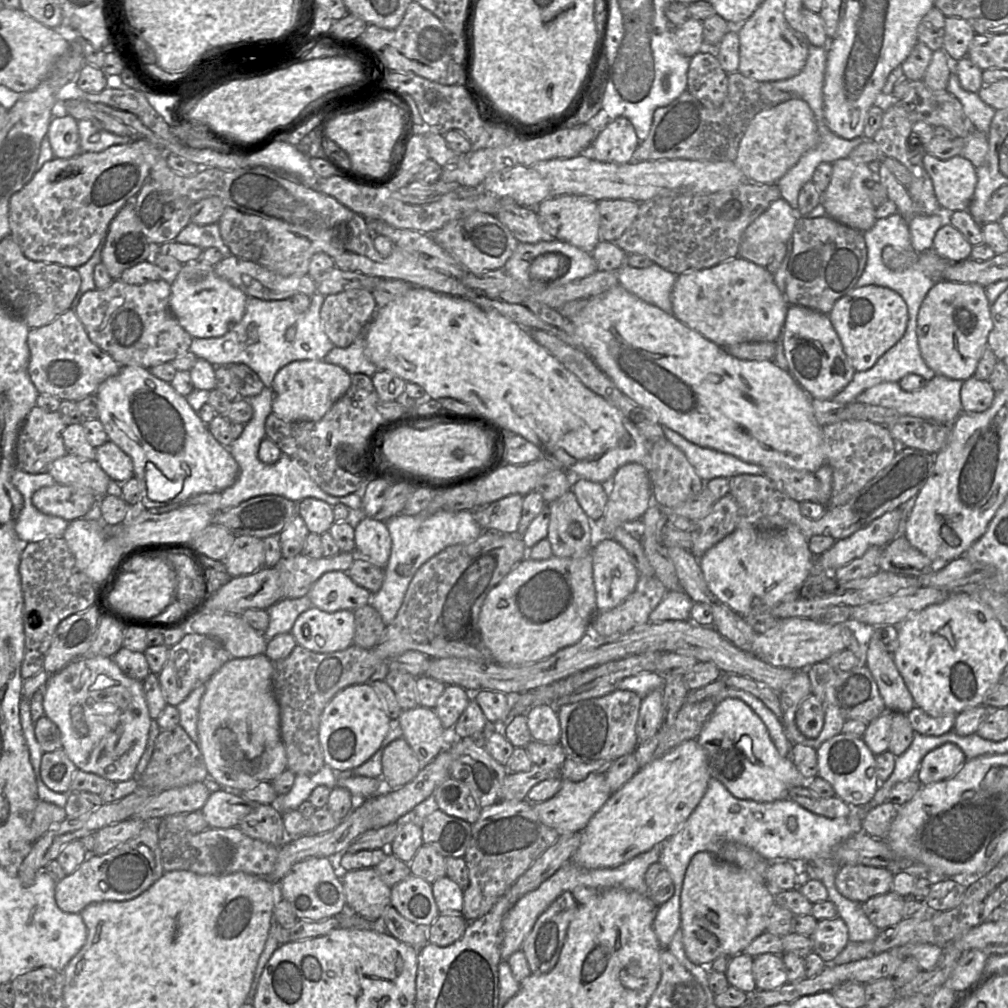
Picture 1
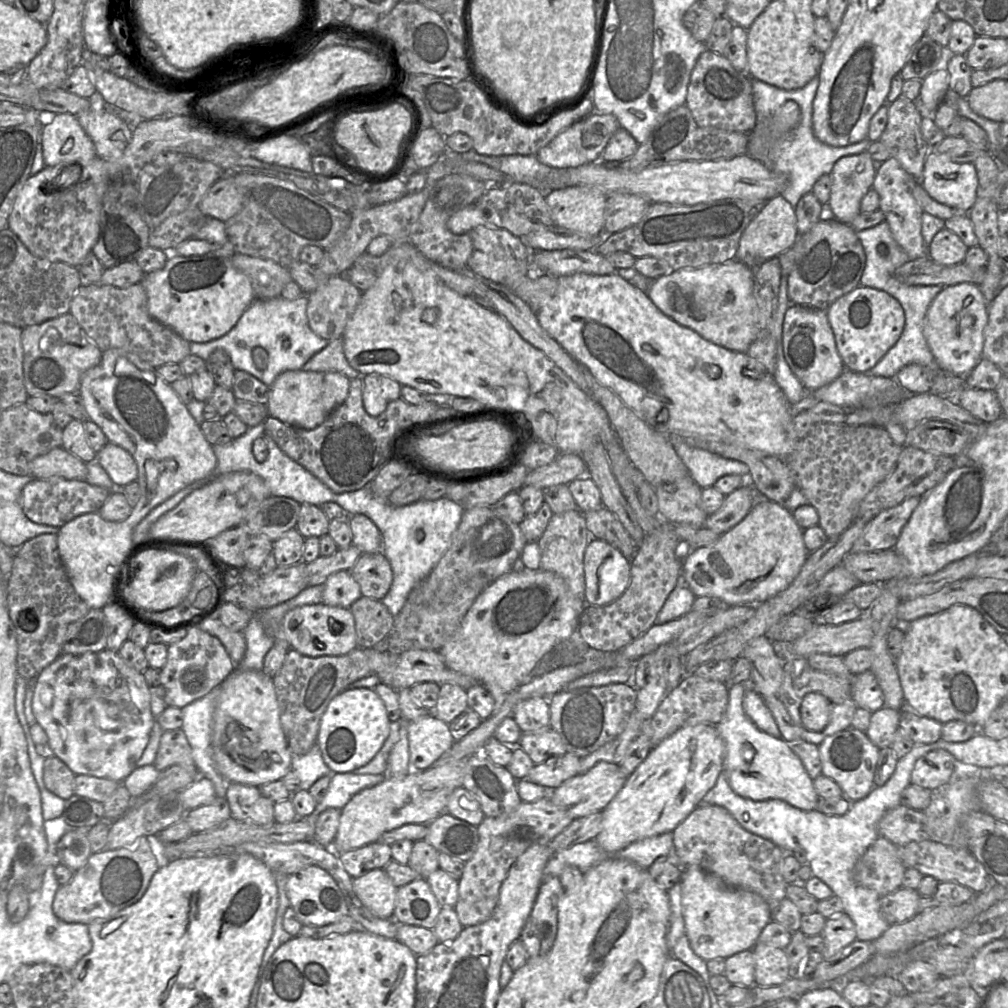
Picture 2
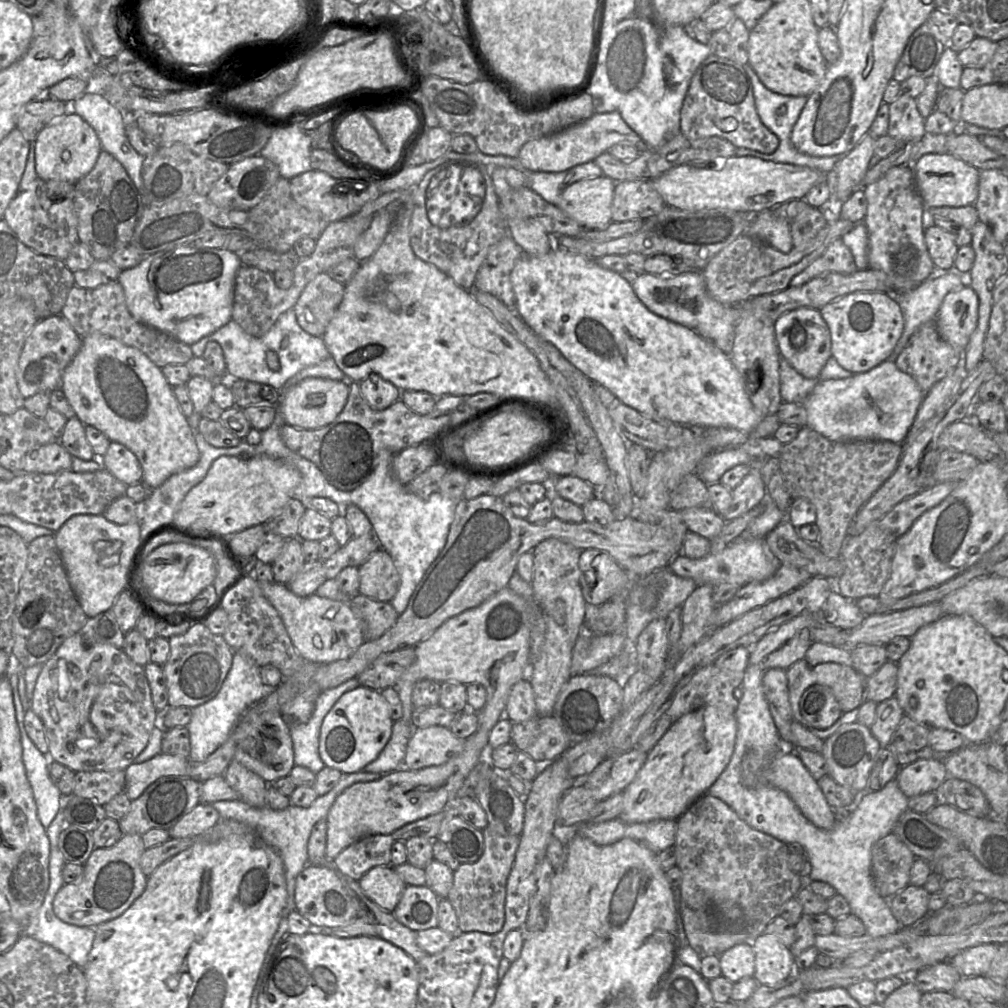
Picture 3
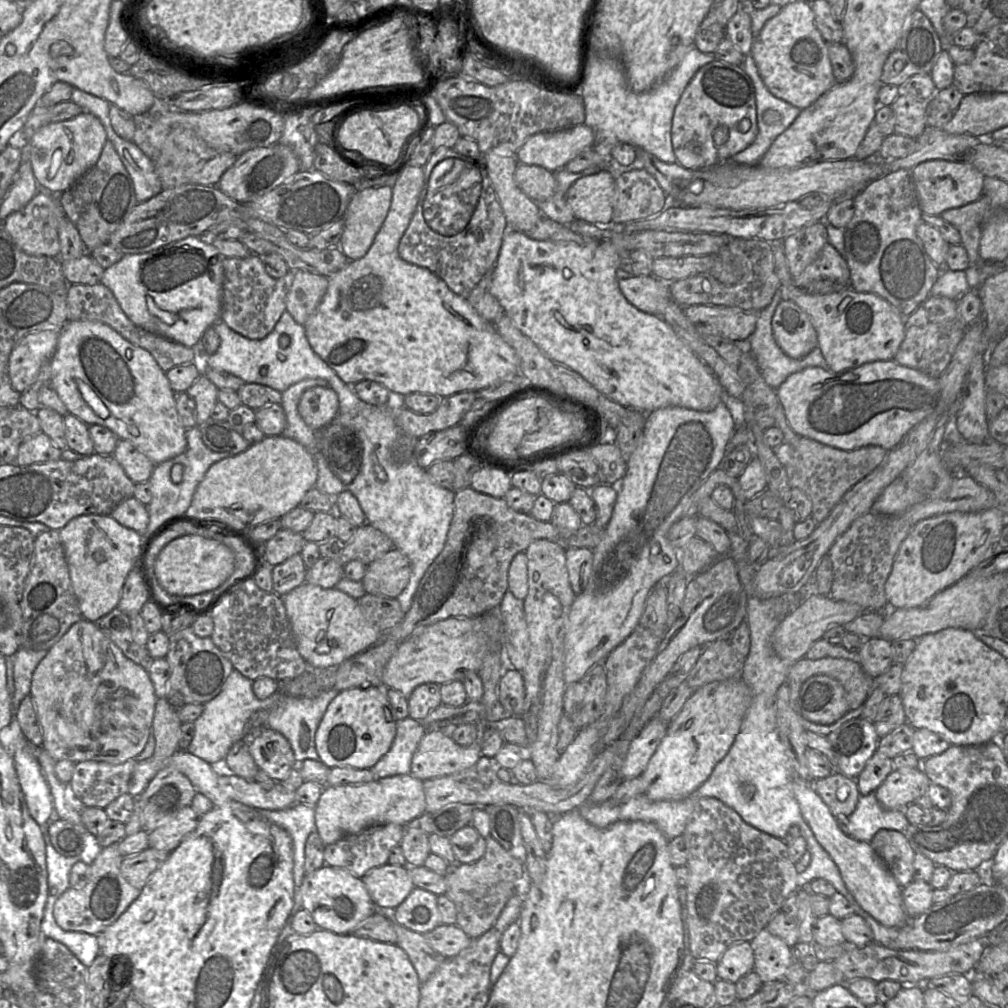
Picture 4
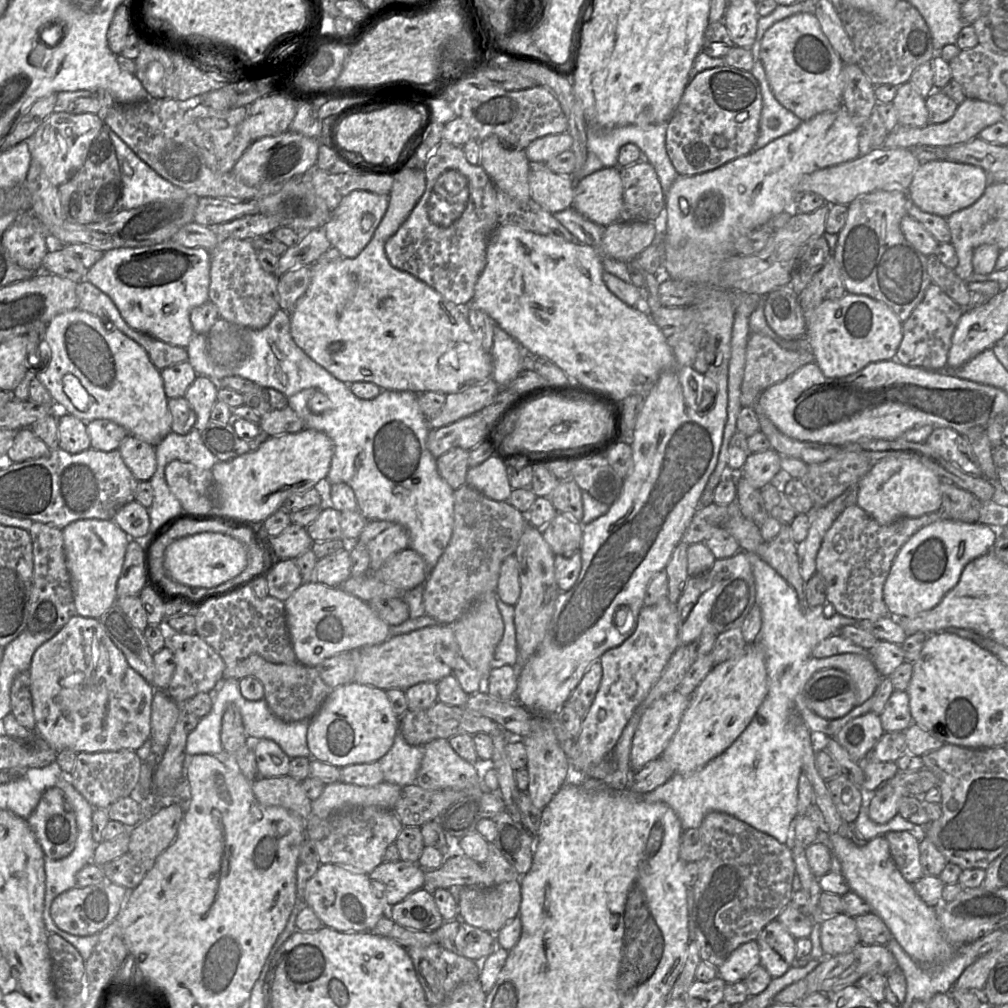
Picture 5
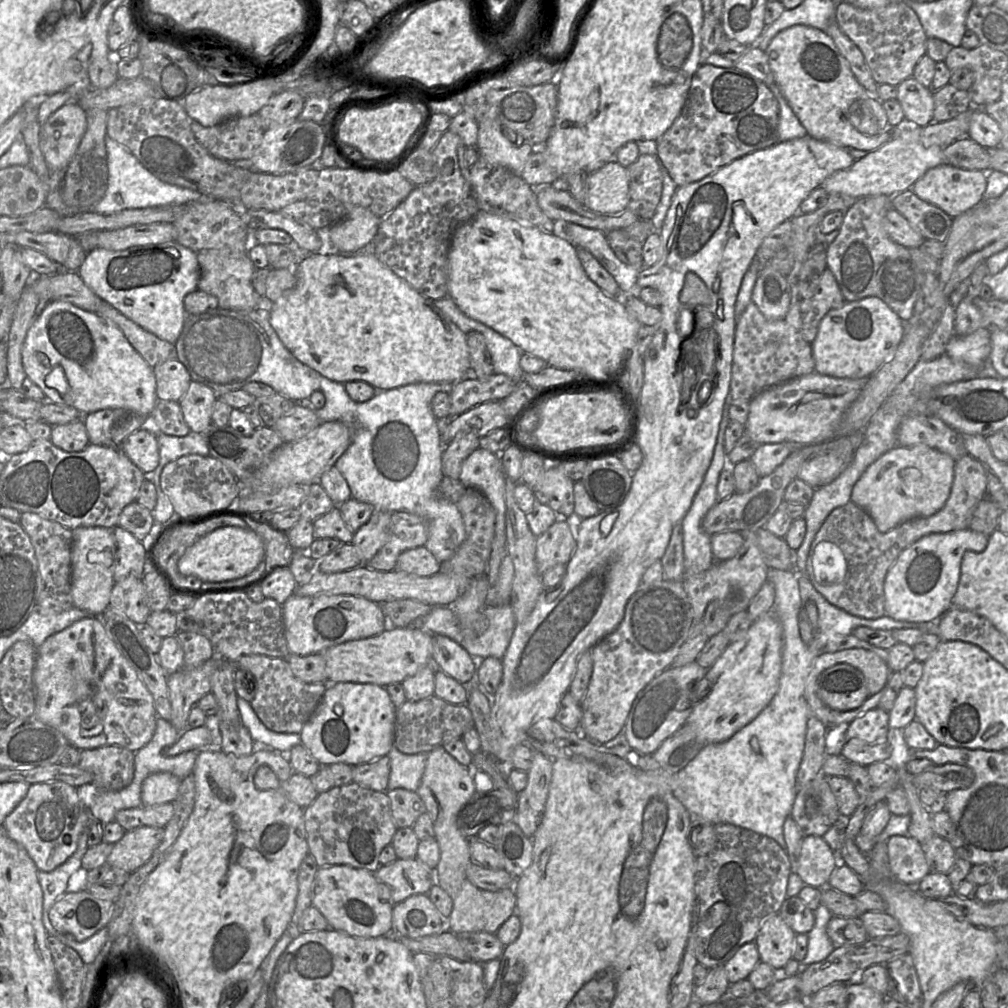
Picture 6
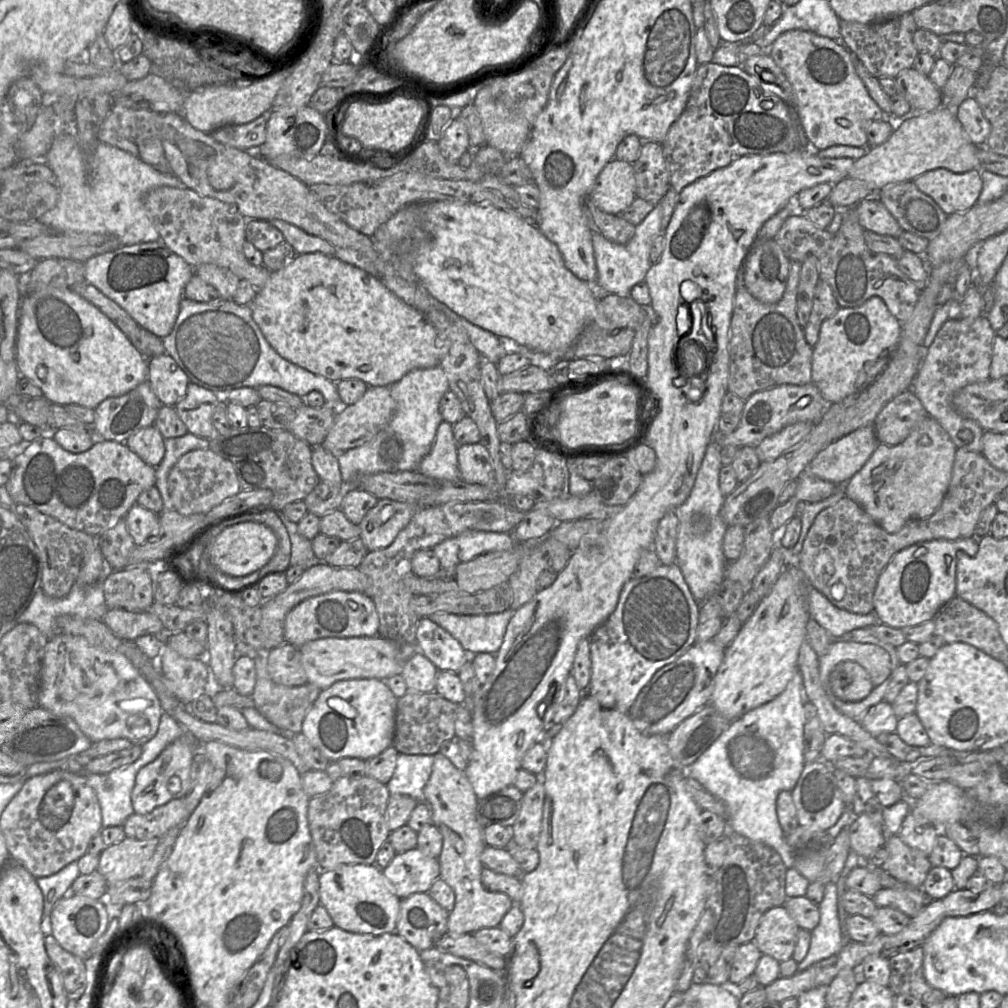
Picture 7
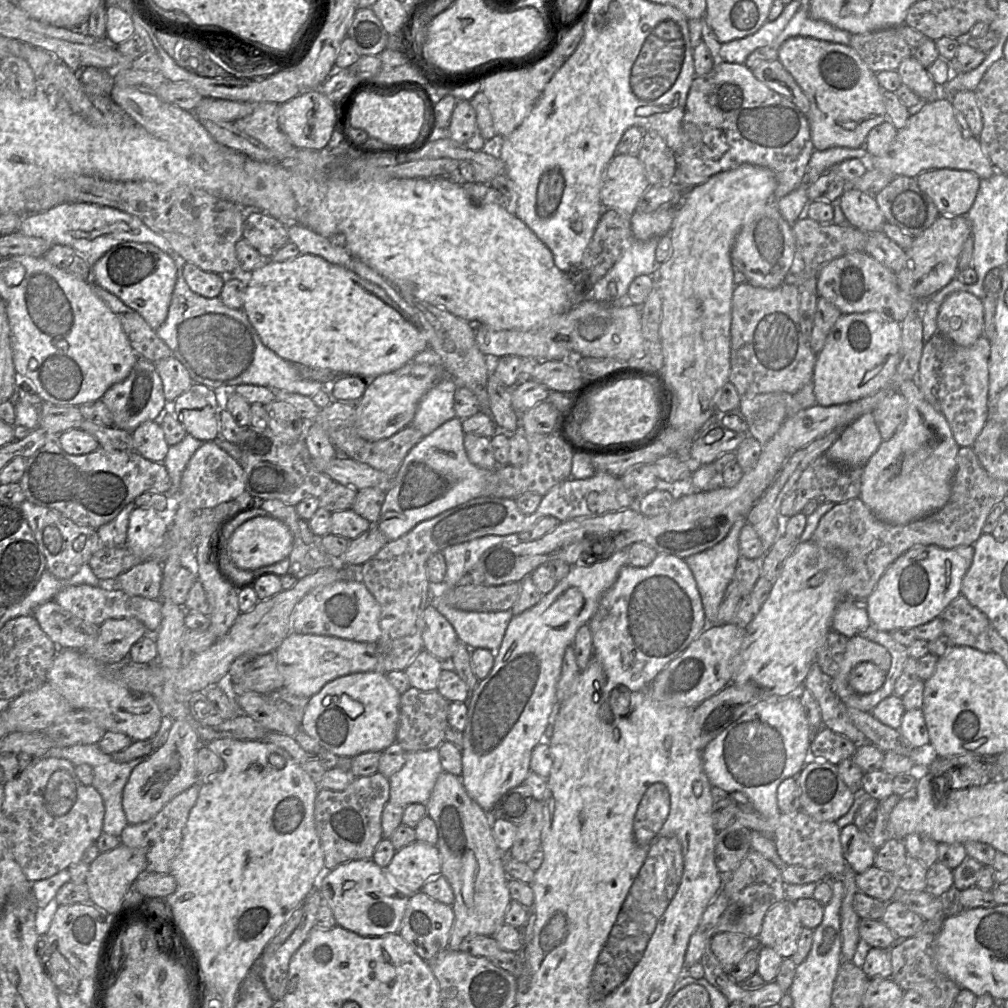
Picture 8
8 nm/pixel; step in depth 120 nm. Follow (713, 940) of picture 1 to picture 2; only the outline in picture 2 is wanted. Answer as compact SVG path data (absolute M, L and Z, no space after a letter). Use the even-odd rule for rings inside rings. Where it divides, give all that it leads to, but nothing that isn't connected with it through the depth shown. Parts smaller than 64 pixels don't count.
M698 866L682 869L680 882L685 935L694 953L705 961L752 950L763 928L772 920L772 912L759 894L730 887Z

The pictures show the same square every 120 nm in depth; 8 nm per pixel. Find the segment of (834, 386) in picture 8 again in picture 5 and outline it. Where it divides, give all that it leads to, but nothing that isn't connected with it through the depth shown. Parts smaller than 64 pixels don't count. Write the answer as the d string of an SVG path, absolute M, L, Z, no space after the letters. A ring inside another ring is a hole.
M846 293L840 299L823 301L811 313L805 337L822 373L840 378L872 362L895 359L903 339L903 323L885 303L867 295Z

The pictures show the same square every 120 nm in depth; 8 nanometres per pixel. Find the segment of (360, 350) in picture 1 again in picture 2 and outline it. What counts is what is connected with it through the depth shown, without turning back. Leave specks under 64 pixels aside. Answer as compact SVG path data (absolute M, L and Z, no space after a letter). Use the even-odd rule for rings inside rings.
M342 338L329 341L328 345L312 356L302 367L305 371L336 371L344 374L349 379L362 377L354 369L344 354Z

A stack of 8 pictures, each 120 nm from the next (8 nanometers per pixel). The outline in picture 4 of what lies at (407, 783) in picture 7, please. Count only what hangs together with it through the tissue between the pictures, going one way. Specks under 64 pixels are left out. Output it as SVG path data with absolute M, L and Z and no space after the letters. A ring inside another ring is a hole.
M409 716L396 721L396 734L389 750L370 768L375 778L410 774L413 754L425 732L420 722Z

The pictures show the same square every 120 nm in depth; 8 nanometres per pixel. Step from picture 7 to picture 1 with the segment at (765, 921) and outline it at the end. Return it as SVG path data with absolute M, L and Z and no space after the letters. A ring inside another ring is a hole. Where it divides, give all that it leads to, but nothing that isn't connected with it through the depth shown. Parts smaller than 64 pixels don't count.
M764 953L753 958L753 975L756 989L775 990L787 983L787 974L782 955Z

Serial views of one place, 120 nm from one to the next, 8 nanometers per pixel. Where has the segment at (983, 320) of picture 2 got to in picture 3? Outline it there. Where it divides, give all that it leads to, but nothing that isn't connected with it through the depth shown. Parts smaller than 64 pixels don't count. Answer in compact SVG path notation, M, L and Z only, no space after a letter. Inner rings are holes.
M965 285L945 296L935 318L940 336L962 353L977 326L978 307L977 294Z

